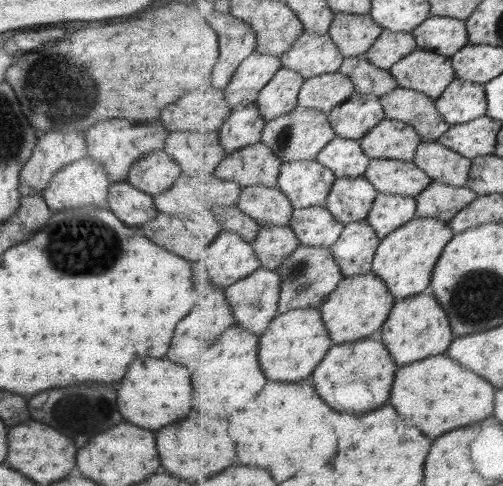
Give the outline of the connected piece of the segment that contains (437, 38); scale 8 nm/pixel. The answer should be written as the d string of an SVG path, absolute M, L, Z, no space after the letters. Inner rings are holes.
M431 16L413 30L418 48L452 57L470 42L466 21L447 16Z

